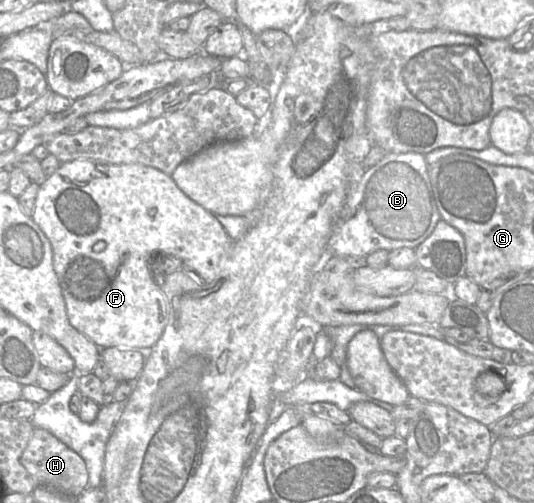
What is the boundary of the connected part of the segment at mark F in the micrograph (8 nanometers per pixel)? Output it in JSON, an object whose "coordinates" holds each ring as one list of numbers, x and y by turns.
{"coordinates":[[72,160,61,163,59,168,39,186,31,218,51,243,53,267,62,290,70,324,100,349,118,347,145,352,151,350,161,337,168,323,167,299,157,284,157,275,159,274,155,267,155,260,165,259,165,257,155,256,156,253,169,251,172,258,179,258,179,264,184,265,184,272,194,272,197,283,209,283,217,277,233,242,218,219,211,212,190,199,176,185,170,175,142,164,114,165,91,160]]}

